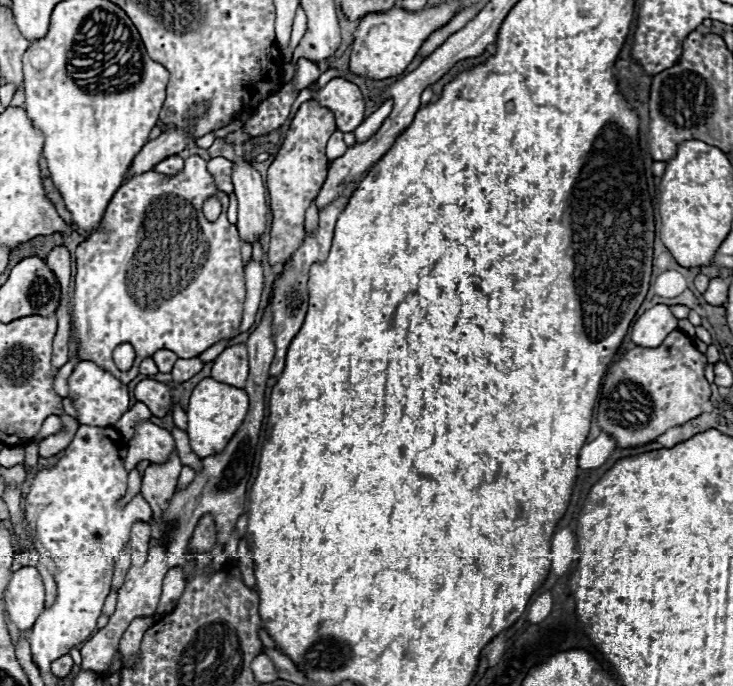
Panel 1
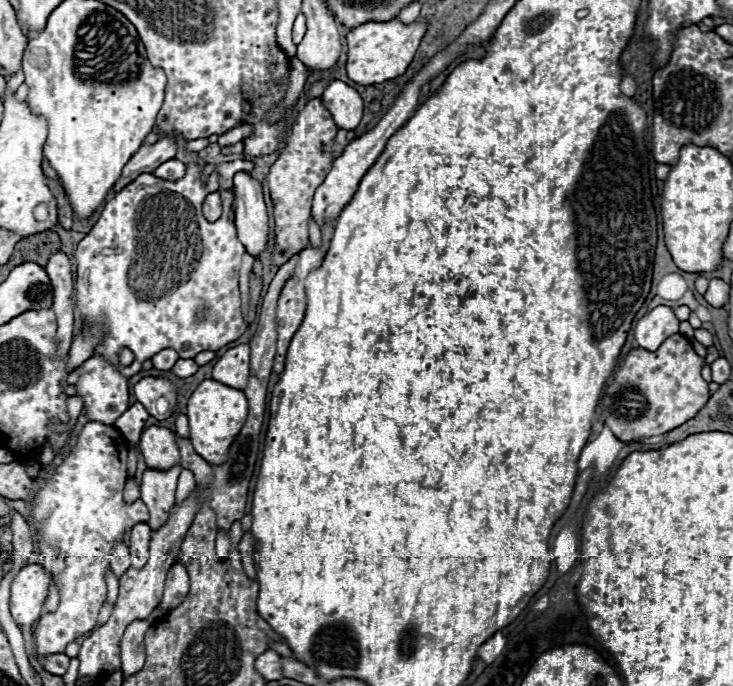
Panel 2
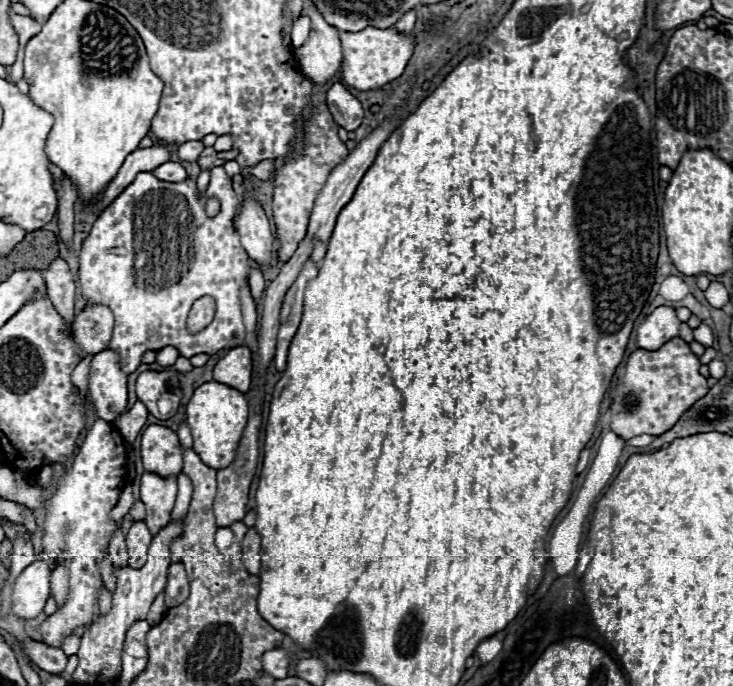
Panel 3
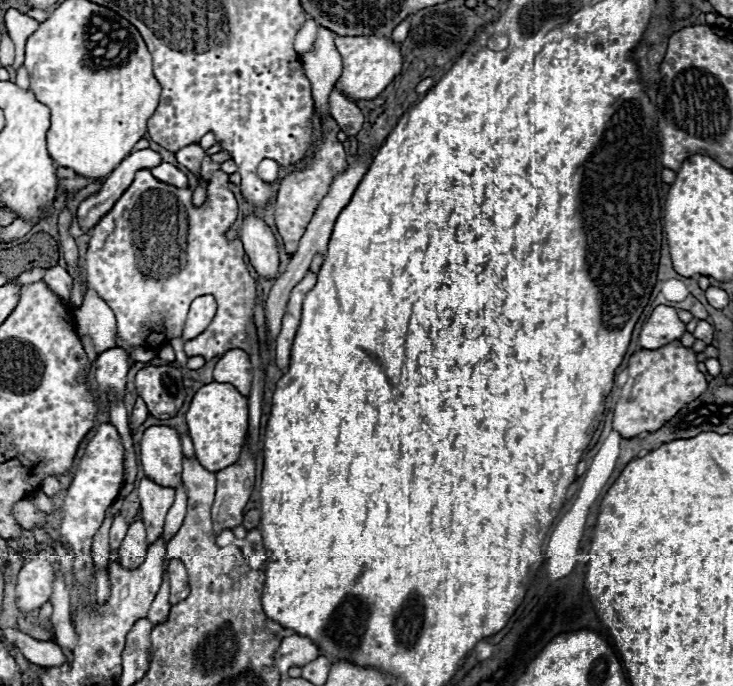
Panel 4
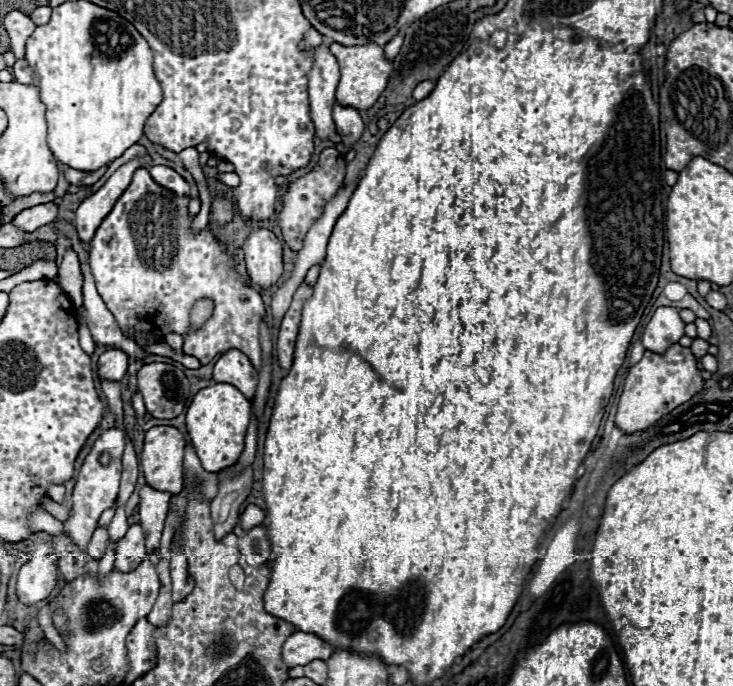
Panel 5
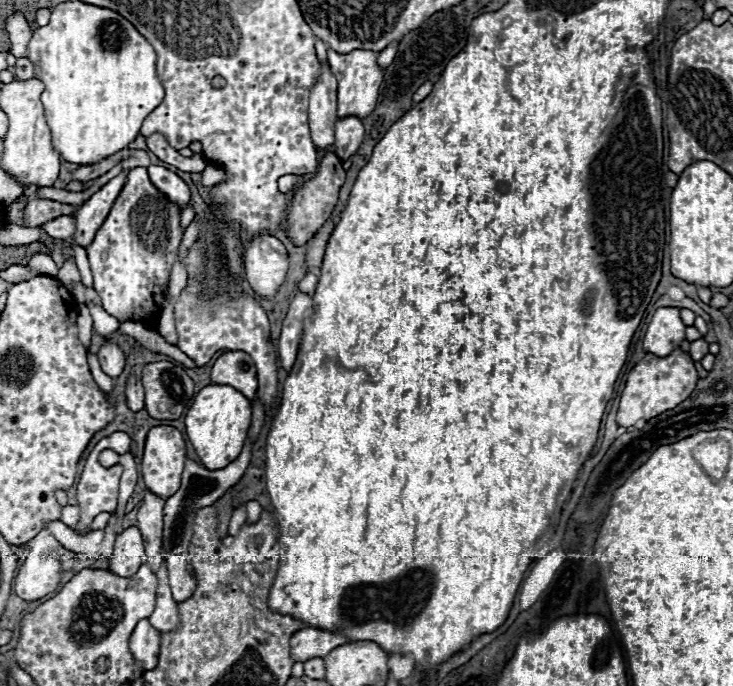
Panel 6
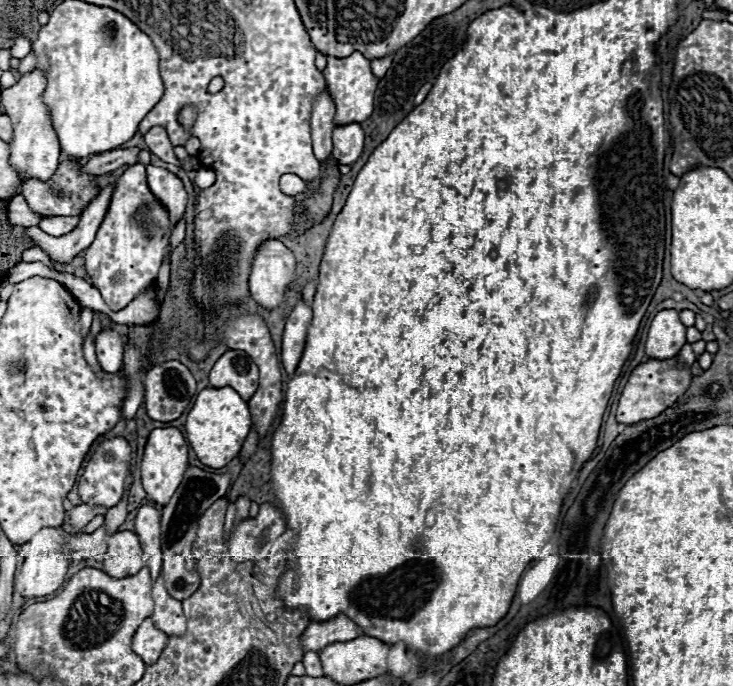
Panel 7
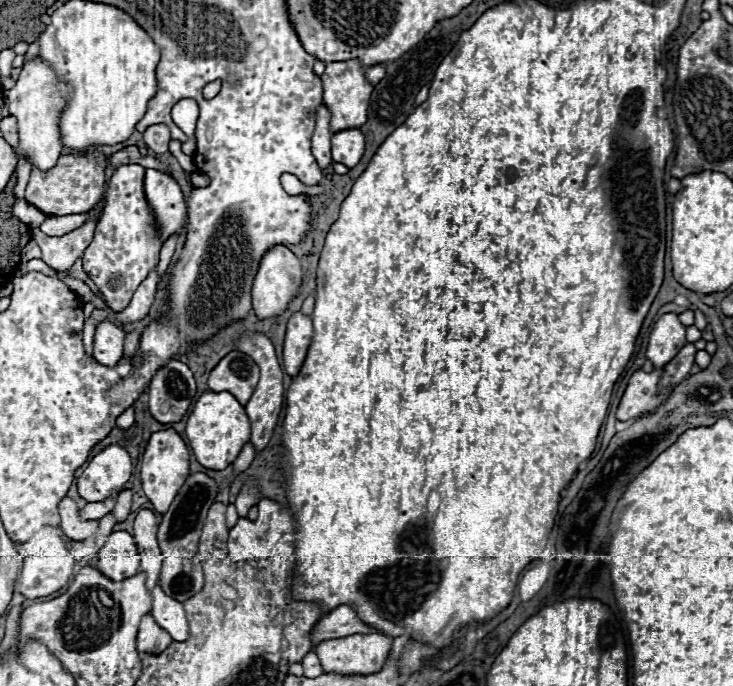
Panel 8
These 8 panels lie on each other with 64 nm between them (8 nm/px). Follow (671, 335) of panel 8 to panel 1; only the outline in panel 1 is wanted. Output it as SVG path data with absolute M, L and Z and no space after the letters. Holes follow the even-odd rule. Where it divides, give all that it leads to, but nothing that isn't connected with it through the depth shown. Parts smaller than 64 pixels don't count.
M656 304L654 308L638 316L638 320L632 324L630 338L638 346L656 348L674 328L678 328L678 318L672 316L668 306Z

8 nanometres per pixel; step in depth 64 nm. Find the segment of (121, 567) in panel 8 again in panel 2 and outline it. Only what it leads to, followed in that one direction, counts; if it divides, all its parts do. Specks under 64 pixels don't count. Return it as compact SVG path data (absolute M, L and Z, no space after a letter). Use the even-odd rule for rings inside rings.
M136 524L130 530L128 550L132 568L142 568L146 564L149 556L150 534L152 534L152 530L148 524Z

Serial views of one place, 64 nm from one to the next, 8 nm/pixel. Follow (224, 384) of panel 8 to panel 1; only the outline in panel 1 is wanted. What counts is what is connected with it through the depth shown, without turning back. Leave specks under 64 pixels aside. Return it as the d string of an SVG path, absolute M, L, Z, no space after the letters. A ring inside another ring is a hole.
M244 344L224 348L224 352L214 360L212 378L226 382L236 388L244 388L248 378L248 354Z

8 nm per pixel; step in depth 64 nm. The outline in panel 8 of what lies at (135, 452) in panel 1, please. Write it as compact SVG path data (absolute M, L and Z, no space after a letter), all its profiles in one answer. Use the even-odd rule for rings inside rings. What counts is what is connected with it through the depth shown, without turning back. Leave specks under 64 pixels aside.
M158 430L150 436L146 452L142 456L142 466L140 466L140 480L142 480L142 490L148 496L148 500L154 504L156 512L166 512L166 508L172 504L174 496L178 494L178 488L186 482L186 476L190 474L188 468L188 446L180 438L176 430Z

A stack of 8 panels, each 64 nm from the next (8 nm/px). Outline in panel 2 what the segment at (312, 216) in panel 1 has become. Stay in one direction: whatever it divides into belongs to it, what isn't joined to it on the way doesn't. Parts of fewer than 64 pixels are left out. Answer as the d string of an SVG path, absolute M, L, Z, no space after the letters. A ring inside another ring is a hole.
M310 216L308 223L308 233L310 244L316 248L320 248L320 246L322 245L321 232L312 216Z

